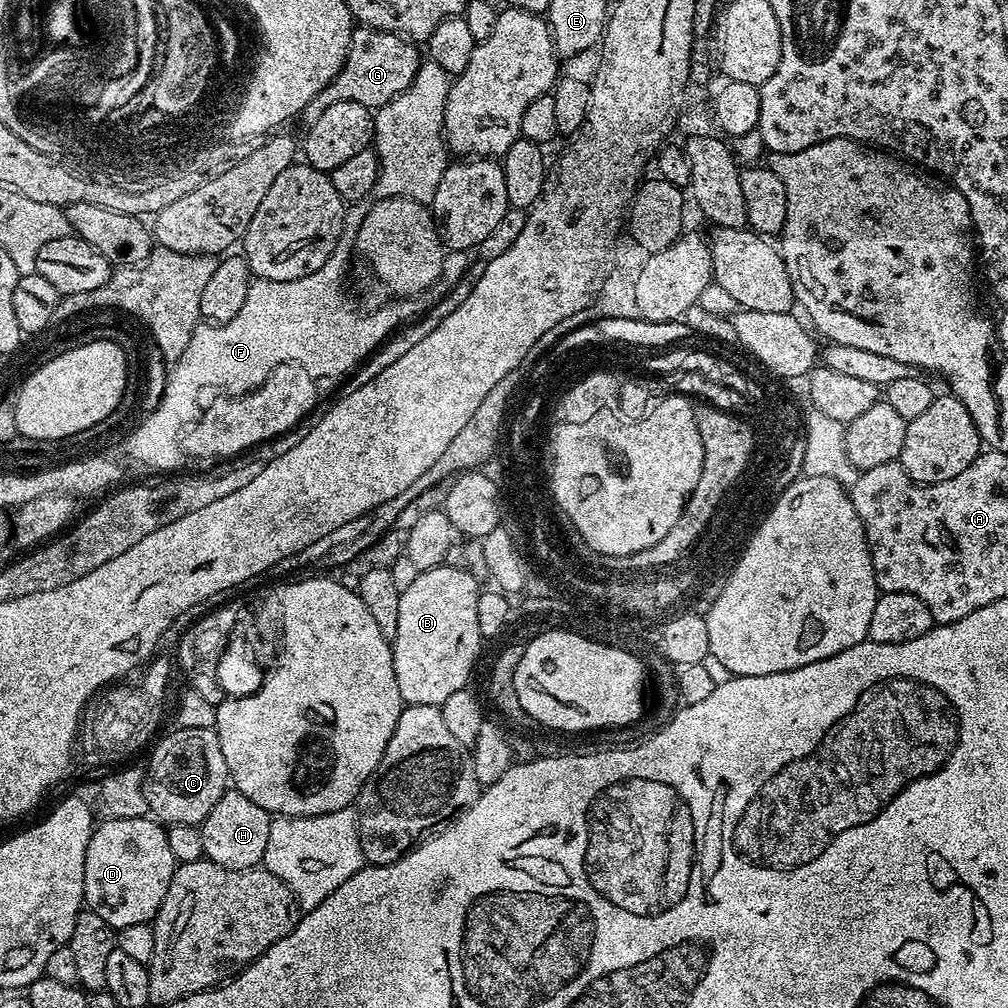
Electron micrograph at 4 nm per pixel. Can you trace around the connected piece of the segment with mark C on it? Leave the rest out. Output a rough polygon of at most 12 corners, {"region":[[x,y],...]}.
{"region":[[215,728],[164,736],[148,811],[199,825],[230,787]]}

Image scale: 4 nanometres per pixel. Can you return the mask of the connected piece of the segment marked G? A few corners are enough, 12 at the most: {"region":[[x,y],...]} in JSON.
{"region":[[356,26],[342,70],[302,113],[390,102],[422,63],[413,41]]}

